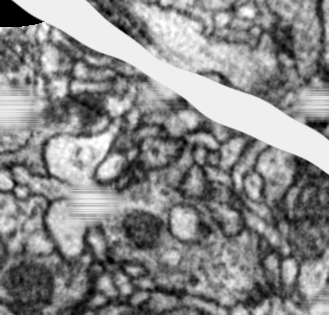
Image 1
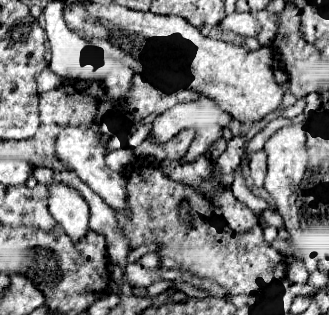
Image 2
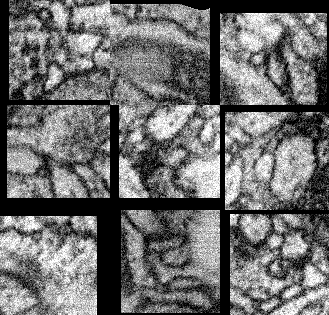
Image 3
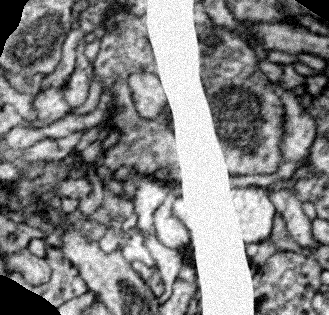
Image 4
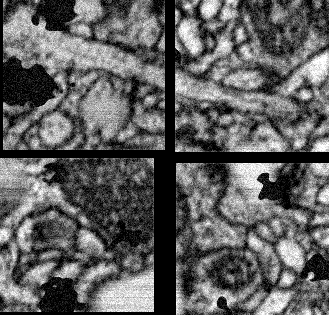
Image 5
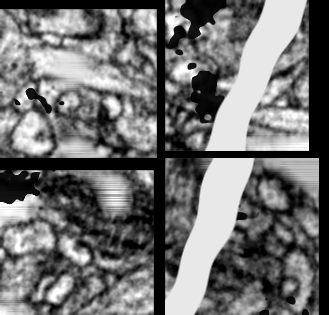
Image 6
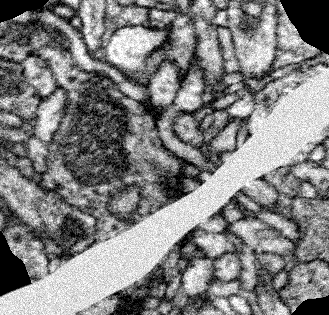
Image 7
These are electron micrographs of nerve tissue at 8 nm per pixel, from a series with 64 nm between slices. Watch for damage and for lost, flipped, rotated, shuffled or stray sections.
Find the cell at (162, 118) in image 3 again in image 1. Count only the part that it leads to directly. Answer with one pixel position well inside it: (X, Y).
(186, 120)

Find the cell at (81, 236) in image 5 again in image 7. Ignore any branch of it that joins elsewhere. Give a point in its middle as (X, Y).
(50, 110)

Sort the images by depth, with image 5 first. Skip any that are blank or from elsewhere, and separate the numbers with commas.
5, 6, 7, 4, 1, 2, 3

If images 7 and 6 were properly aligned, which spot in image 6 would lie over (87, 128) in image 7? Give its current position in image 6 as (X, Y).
(108, 220)

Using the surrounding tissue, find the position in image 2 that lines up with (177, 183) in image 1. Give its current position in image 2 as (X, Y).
(184, 171)

